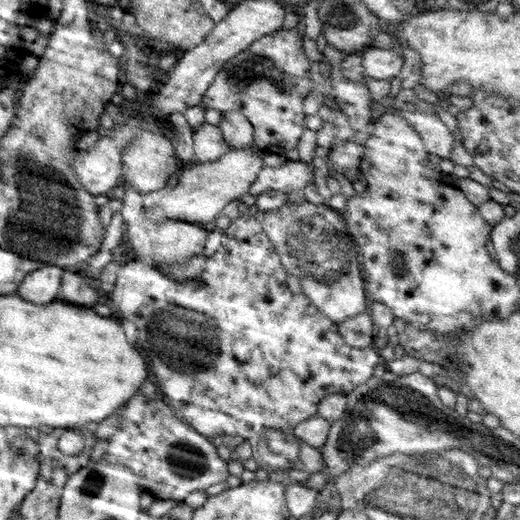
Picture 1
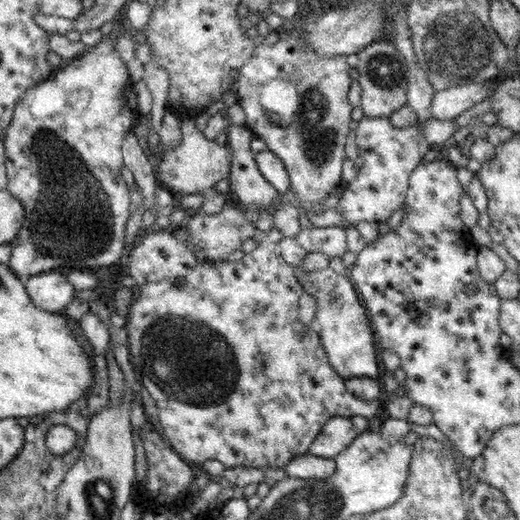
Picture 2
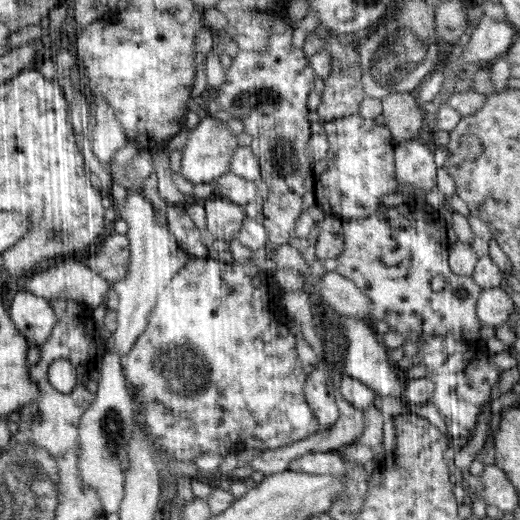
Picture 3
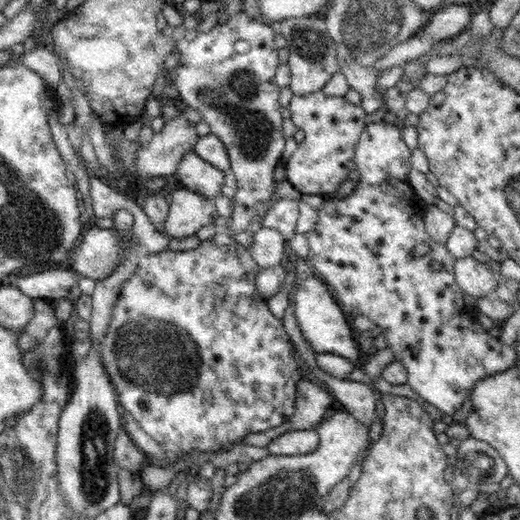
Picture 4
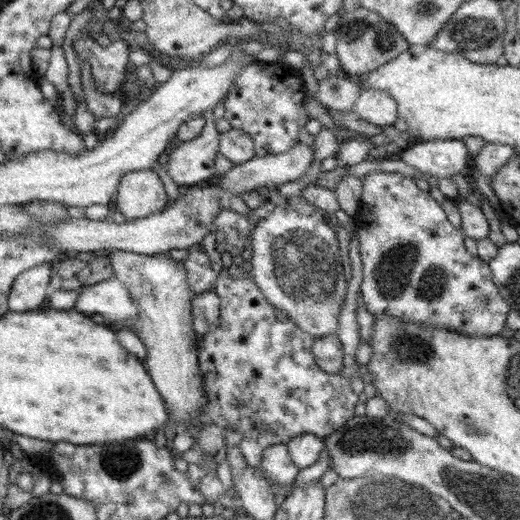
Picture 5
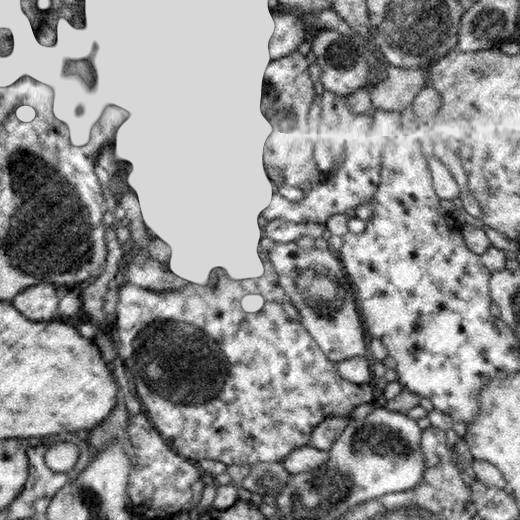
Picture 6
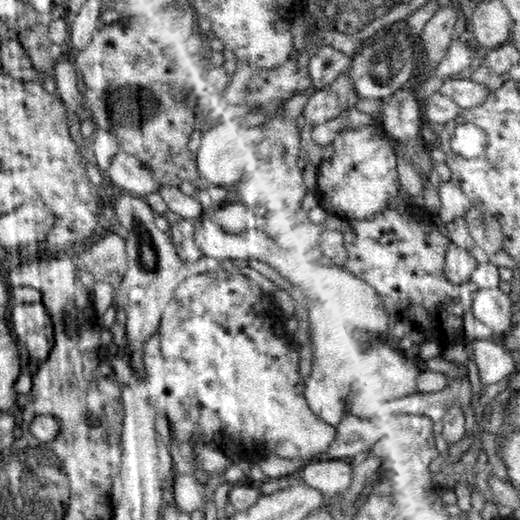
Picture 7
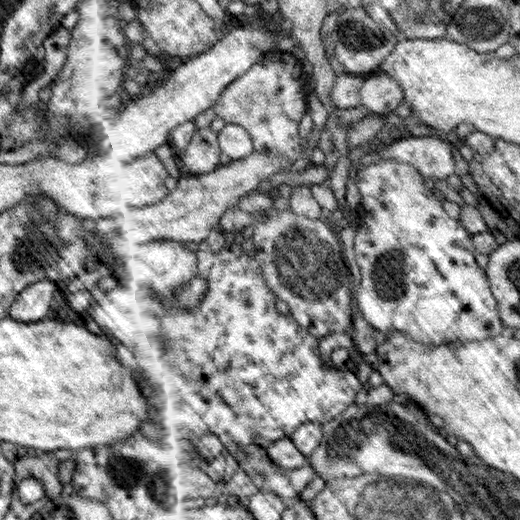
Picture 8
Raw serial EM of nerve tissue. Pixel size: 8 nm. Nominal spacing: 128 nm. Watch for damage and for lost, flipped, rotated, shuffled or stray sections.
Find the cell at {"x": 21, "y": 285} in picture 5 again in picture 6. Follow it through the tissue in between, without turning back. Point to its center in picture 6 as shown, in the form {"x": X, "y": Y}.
{"x": 38, "y": 303}

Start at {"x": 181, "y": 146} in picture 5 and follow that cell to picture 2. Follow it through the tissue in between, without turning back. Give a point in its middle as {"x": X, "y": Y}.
{"x": 255, "y": 193}

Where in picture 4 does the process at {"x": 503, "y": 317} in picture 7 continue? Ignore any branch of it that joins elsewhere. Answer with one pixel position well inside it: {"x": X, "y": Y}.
{"x": 475, "y": 280}

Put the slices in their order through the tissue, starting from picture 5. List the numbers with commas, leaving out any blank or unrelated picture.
5, 8, 1, 6, 2, 4, 3, 7

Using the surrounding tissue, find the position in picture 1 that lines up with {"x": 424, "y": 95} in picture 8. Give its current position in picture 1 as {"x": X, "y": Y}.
{"x": 420, "y": 65}

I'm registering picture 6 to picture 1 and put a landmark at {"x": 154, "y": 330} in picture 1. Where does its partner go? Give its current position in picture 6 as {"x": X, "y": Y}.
{"x": 148, "y": 350}

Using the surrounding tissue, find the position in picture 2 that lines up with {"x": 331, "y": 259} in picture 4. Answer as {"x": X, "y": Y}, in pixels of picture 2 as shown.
{"x": 375, "y": 290}

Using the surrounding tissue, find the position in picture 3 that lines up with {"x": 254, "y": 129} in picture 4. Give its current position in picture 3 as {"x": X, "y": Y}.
{"x": 285, "y": 144}

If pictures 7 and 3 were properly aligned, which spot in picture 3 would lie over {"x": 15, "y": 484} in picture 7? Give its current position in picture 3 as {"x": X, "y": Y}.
{"x": 12, "y": 477}

